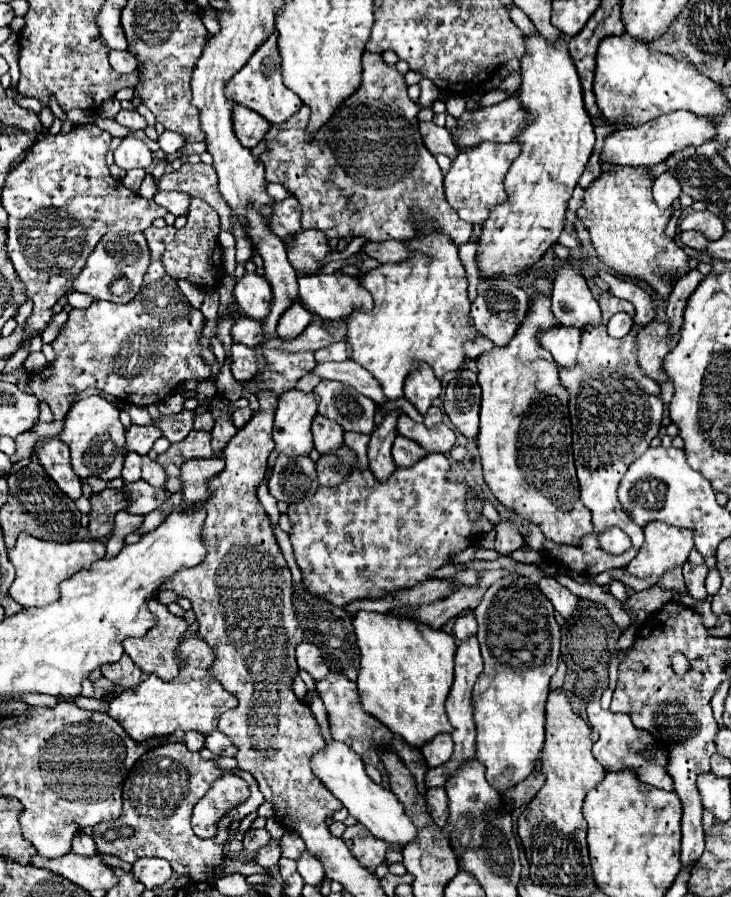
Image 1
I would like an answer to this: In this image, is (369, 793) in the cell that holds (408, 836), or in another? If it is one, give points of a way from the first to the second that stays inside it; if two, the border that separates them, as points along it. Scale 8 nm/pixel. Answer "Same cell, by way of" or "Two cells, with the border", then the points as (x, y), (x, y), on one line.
Same cell, by way of (385, 813)

